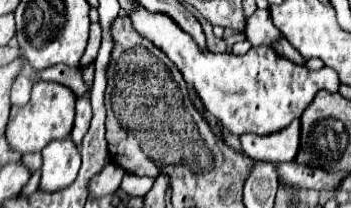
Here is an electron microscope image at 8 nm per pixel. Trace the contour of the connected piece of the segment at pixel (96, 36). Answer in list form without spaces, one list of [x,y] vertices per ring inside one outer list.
[[[91,23],[91,35],[89,35],[85,55],[81,57],[81,67],[87,67],[95,61],[95,57],[99,53],[99,45],[101,45],[101,27],[99,27],[99,23]]]

